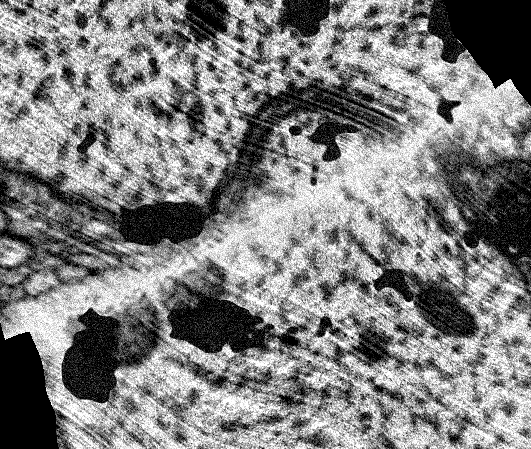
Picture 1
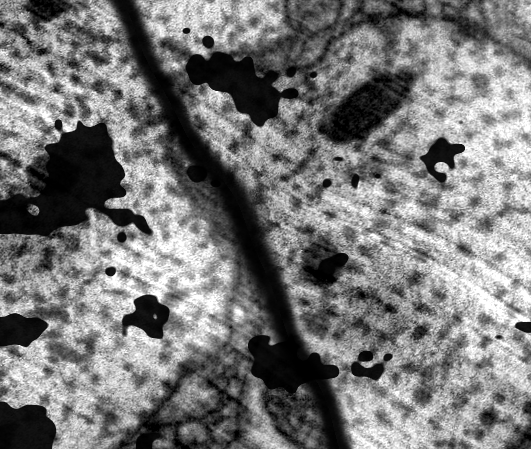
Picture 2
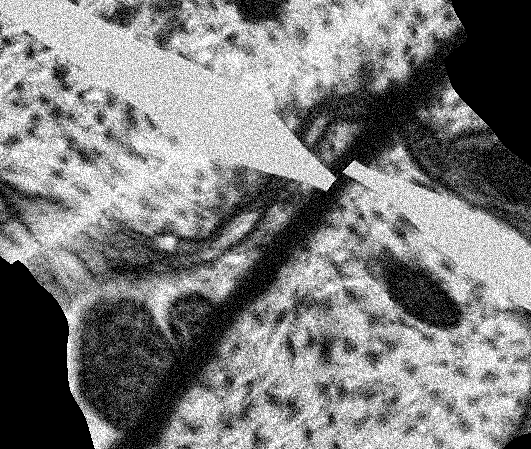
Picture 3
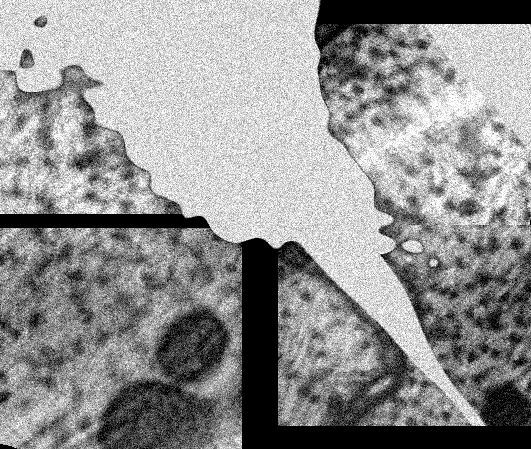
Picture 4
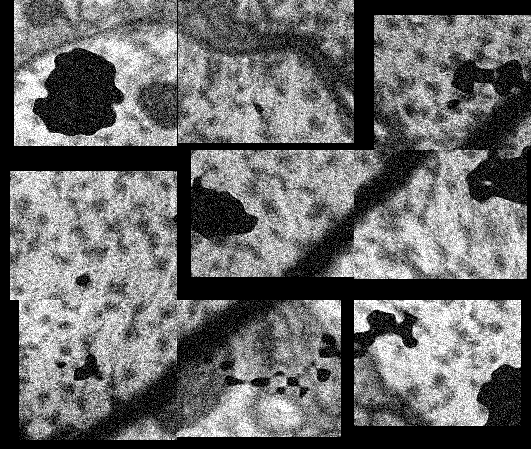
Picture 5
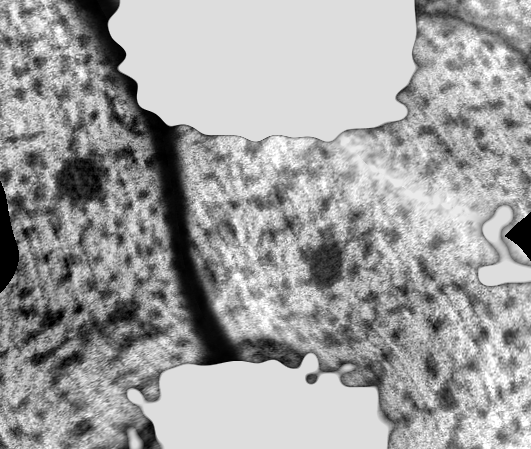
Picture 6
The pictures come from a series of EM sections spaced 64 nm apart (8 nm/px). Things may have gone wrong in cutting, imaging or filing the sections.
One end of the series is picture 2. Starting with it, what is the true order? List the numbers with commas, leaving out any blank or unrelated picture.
2, 6, 5, 3, 4, 1

